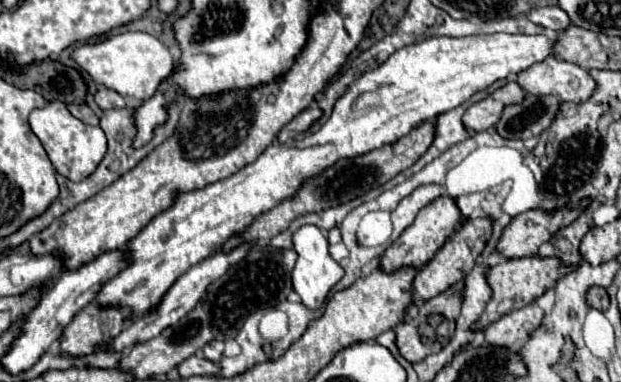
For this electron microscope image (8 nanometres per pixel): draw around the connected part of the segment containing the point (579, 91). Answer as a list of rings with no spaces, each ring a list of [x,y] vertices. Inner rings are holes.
[[[551,57],[543,65],[533,65],[527,73],[519,73],[517,83],[533,95],[555,95],[559,101],[585,103],[593,95],[597,83],[587,69]]]

